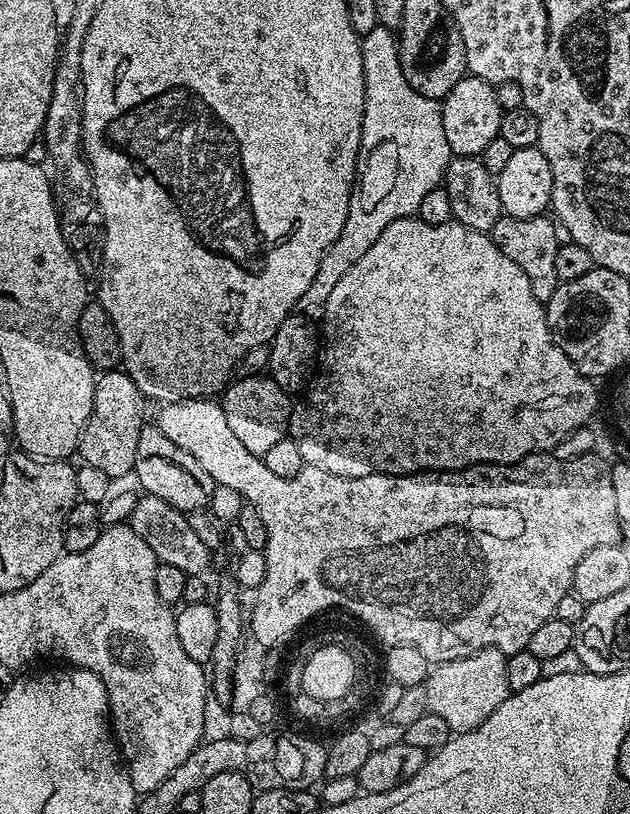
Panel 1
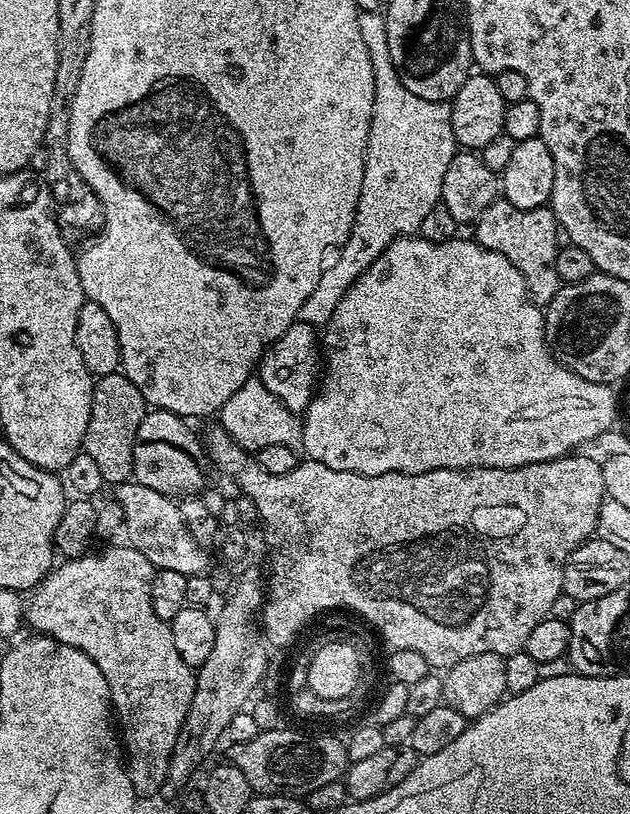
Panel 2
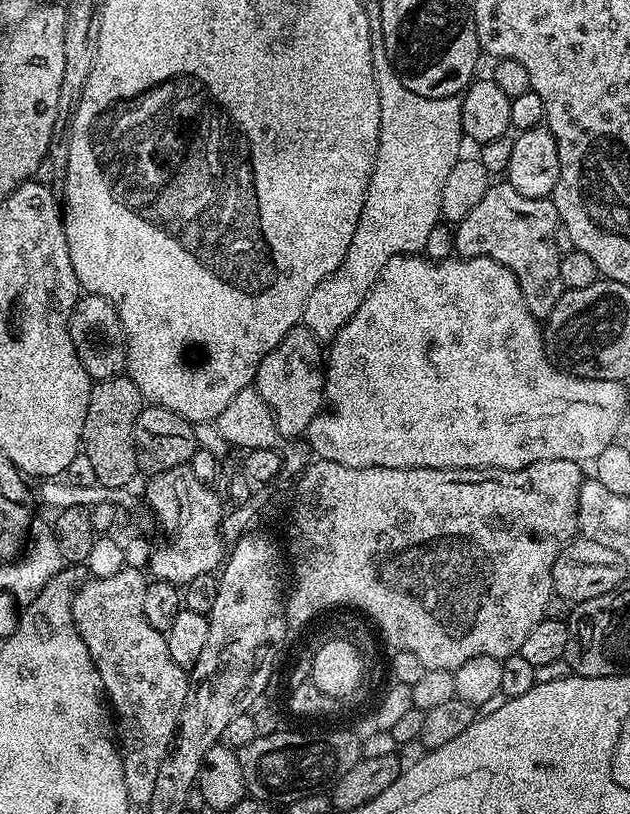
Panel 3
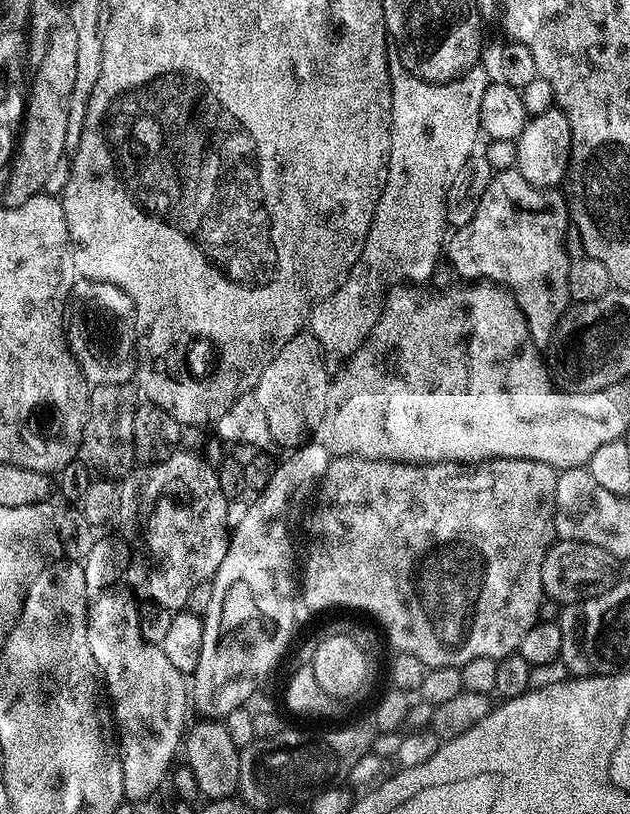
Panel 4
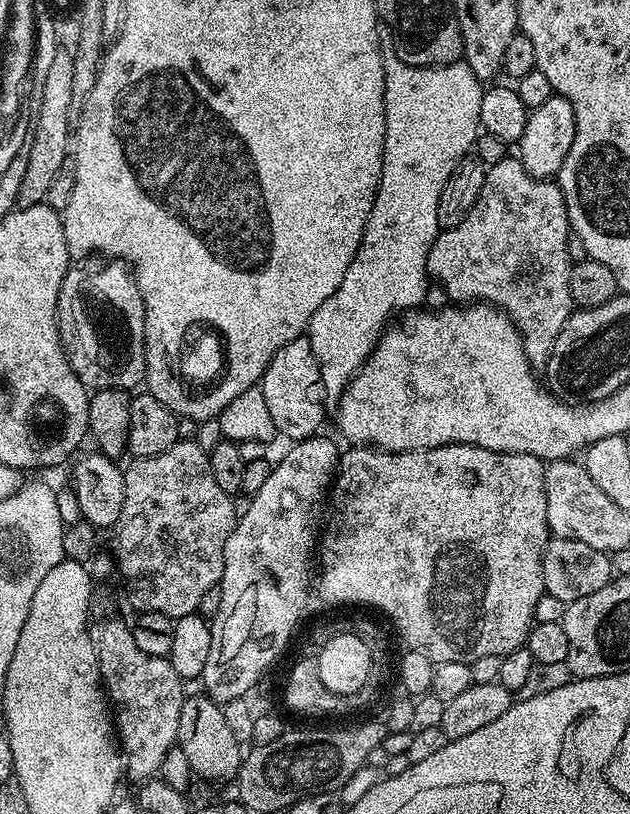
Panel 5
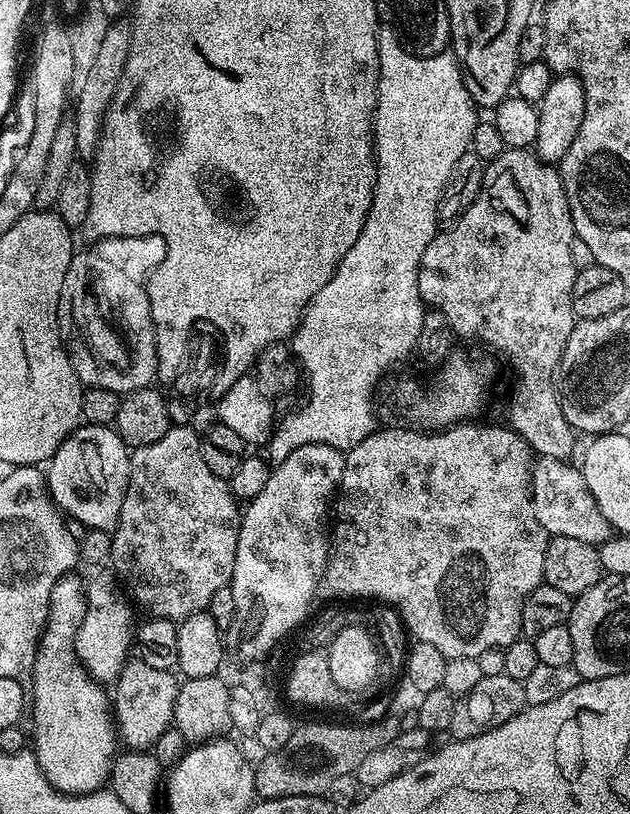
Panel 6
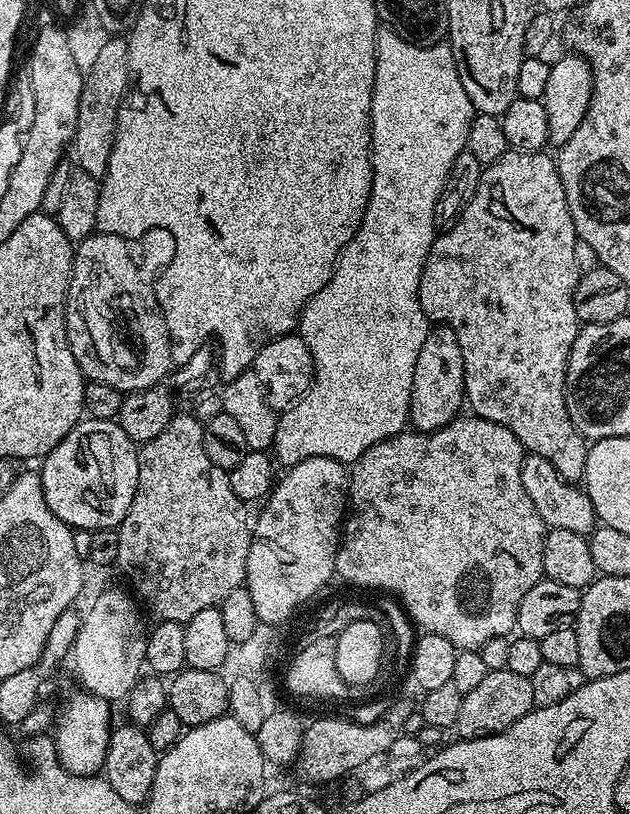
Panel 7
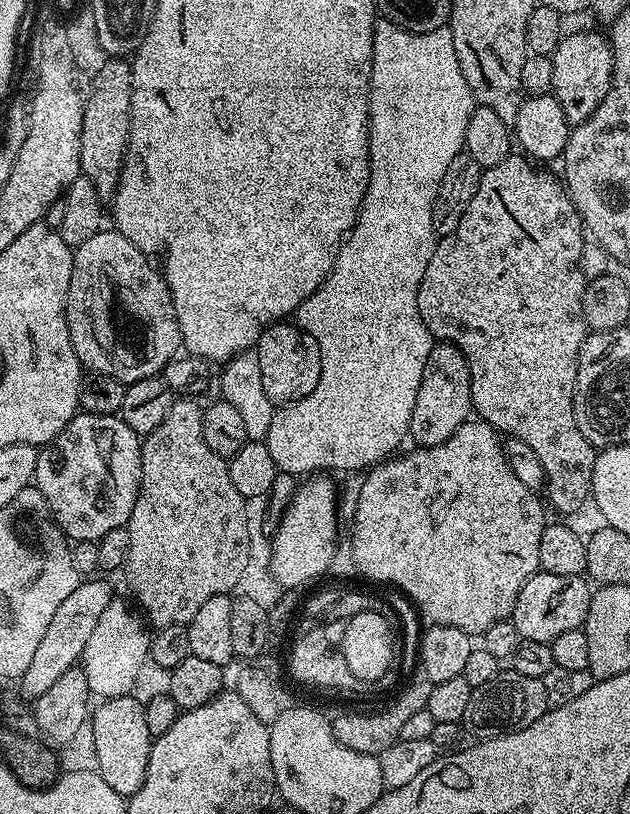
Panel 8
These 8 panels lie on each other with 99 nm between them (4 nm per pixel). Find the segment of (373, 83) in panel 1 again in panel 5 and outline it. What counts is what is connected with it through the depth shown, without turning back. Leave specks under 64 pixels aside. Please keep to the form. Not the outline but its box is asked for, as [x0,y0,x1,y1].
[306,50,486,398]

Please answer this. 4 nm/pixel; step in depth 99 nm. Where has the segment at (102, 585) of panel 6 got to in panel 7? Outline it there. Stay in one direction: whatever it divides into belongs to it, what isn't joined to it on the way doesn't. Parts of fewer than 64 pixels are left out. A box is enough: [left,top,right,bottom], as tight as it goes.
[72,588,146,702]

